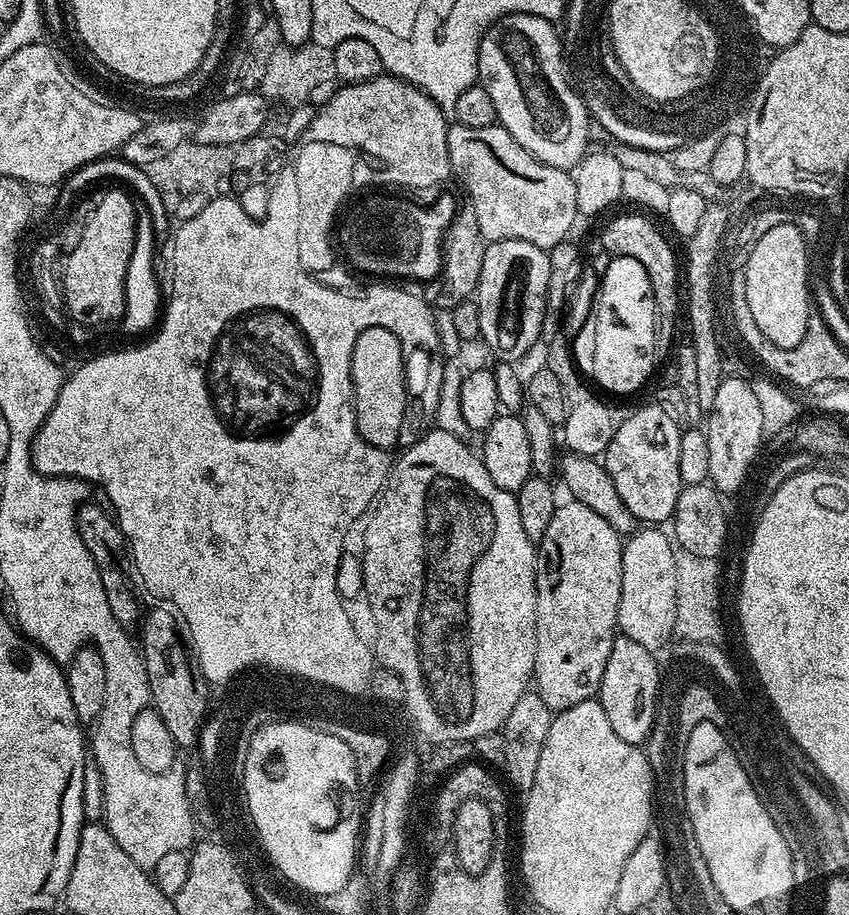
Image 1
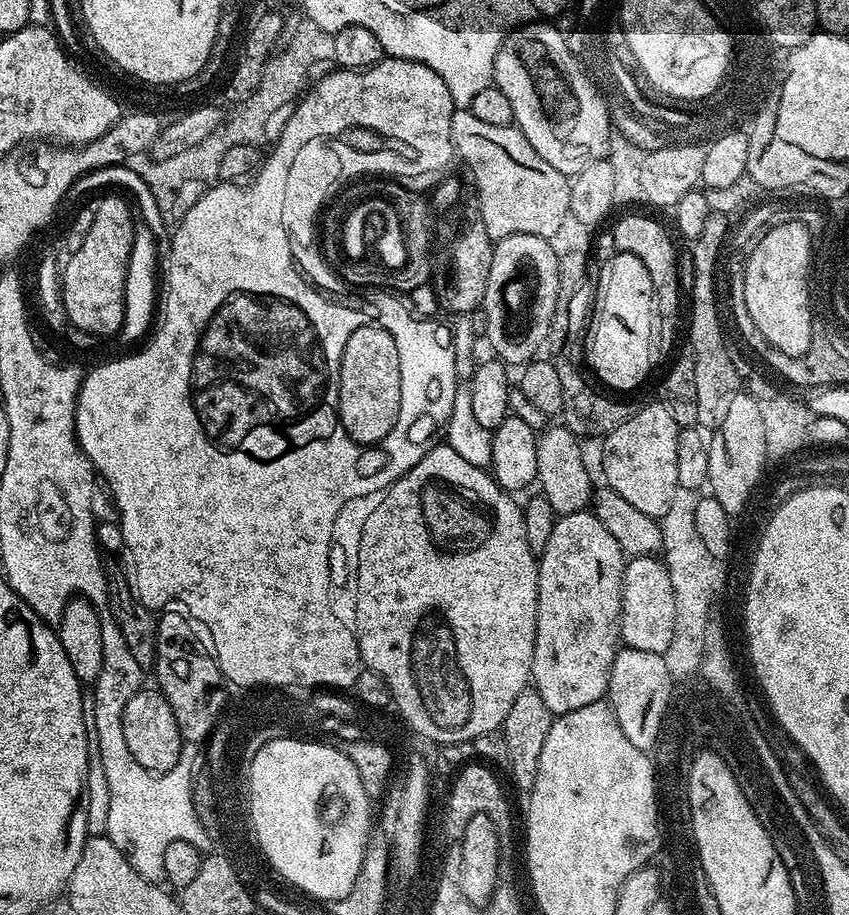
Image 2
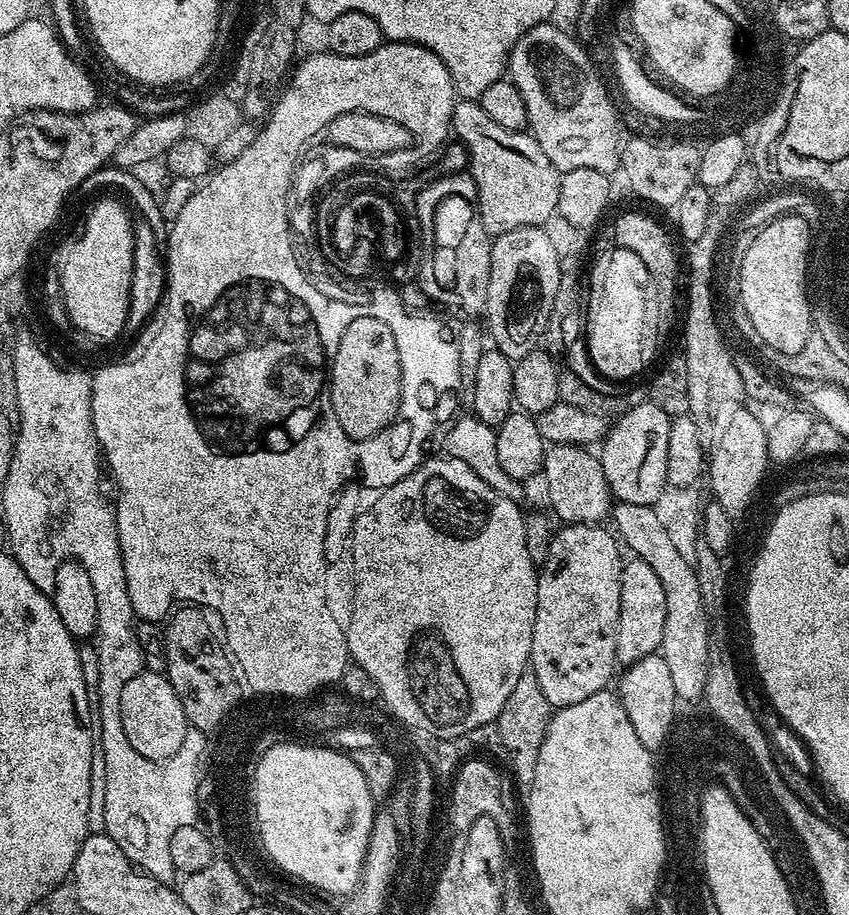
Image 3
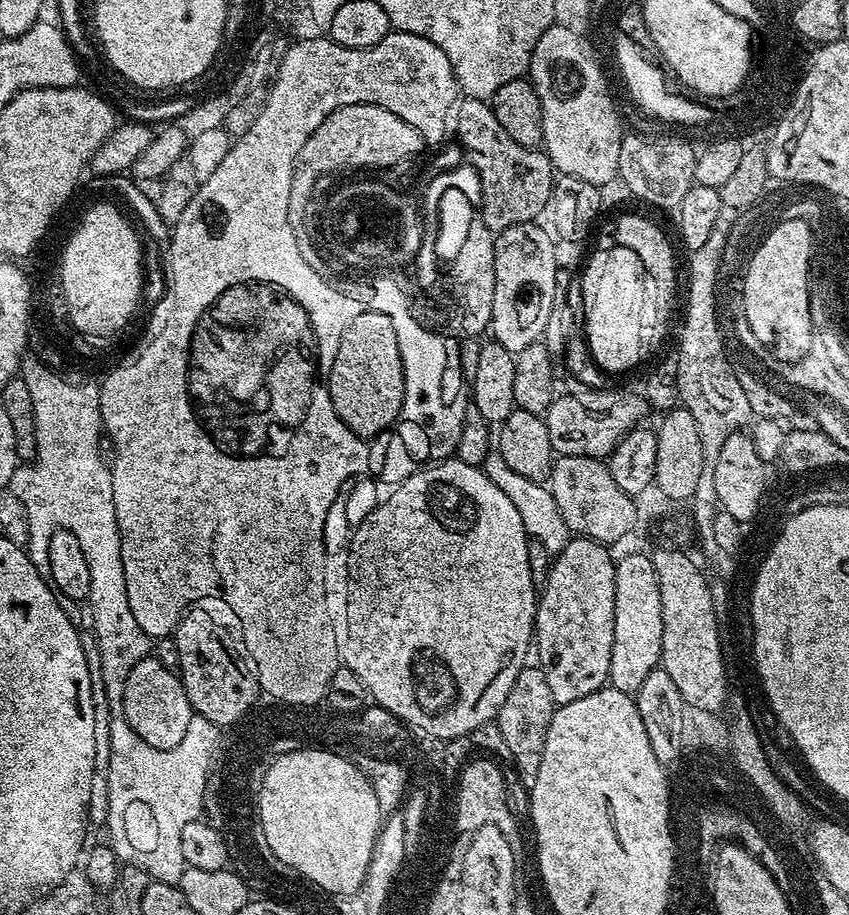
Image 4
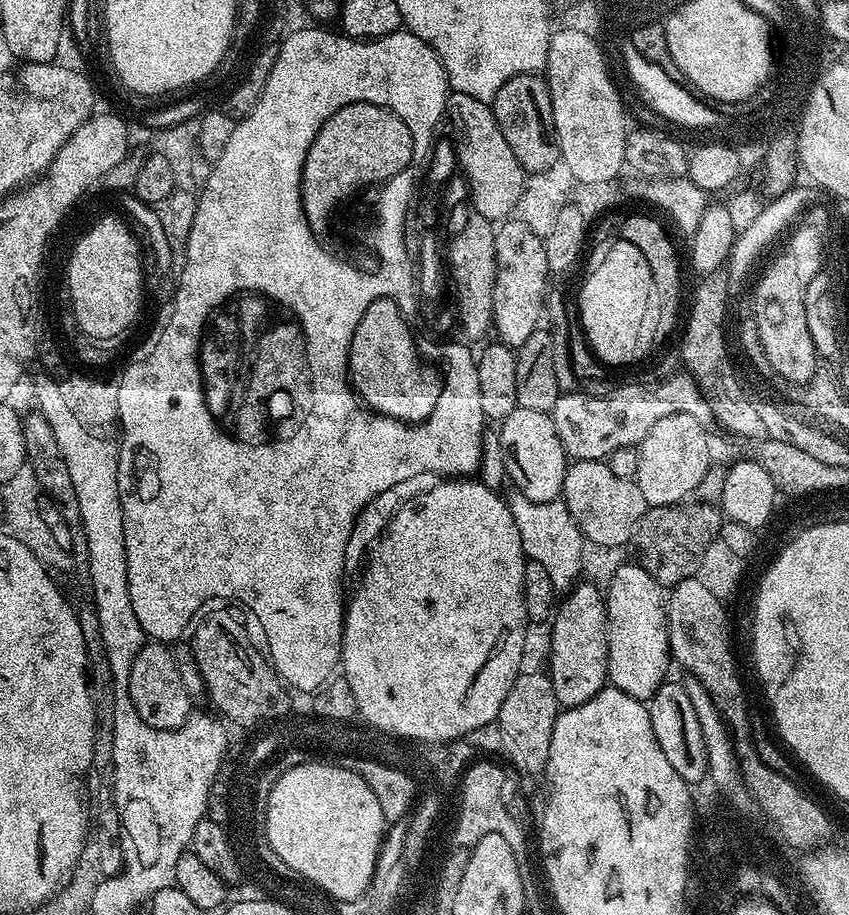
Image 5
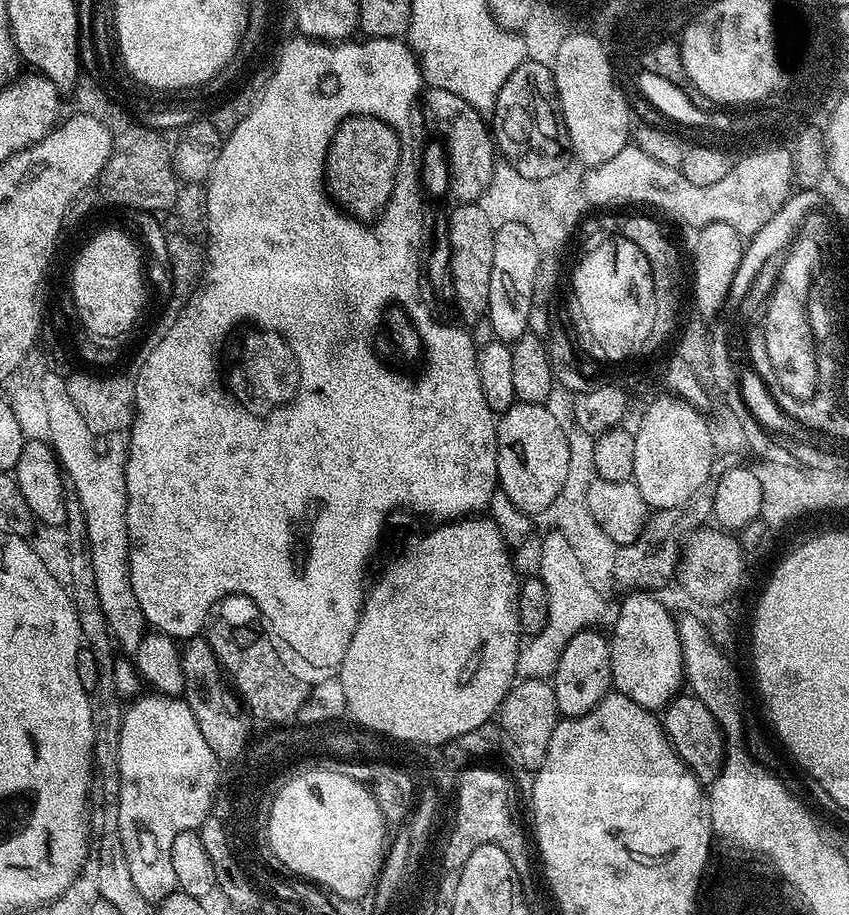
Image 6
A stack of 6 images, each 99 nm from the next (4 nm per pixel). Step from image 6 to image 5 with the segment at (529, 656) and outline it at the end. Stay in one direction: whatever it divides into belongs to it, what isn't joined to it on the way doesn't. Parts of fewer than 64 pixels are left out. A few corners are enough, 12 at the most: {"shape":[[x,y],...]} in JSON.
{"shape":[[563,499],[508,500],[525,557],[558,590],[581,579],[586,541]]}

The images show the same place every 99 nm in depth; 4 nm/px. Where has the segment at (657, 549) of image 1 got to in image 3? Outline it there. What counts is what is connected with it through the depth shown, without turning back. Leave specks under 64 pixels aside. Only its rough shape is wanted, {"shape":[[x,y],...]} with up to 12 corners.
{"shape":[[639,558],[620,570],[616,663],[653,655],[666,595]]}

